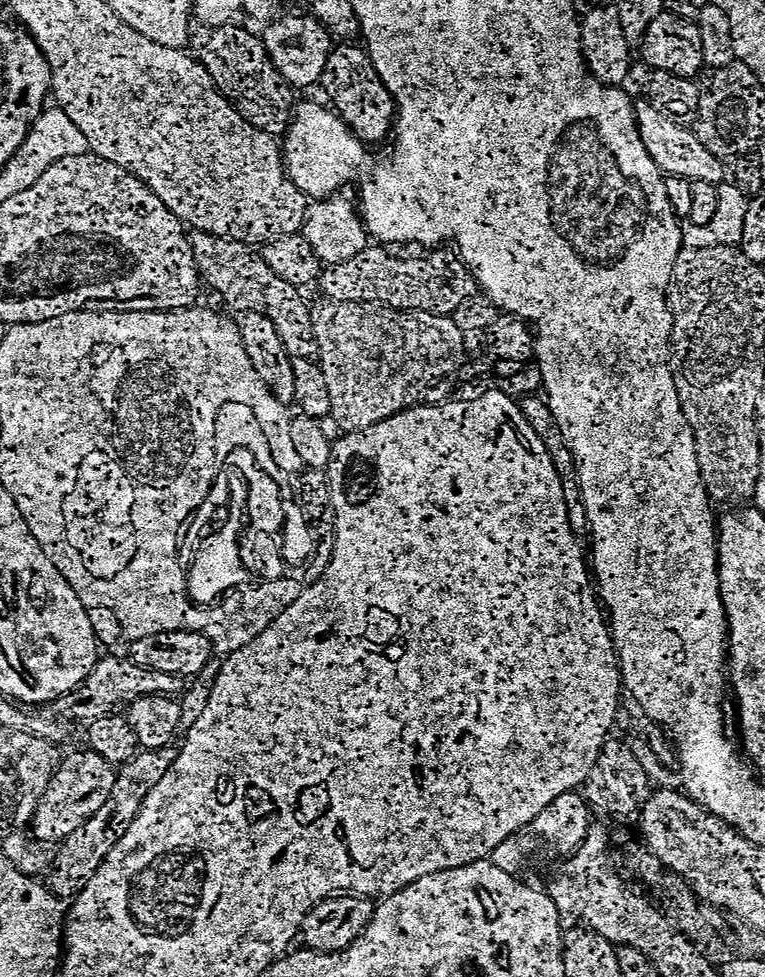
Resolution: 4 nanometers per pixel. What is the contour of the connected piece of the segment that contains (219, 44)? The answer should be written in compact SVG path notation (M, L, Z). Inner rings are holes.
M221 27L211 33L202 62L214 78L218 90L234 105L238 114L246 118L246 122L266 134L283 137L292 126L297 93L275 68L261 37L256 32L236 27Z

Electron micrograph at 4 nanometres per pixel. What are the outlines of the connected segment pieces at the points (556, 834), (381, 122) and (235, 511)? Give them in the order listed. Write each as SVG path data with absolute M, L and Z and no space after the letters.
M570 791L559 795L536 818L532 819L525 828L520 828L510 838L506 838L506 841L502 842L502 845L492 852L490 857L492 864L506 873L516 876L536 856L542 854L560 856L559 858L570 856L584 843L590 831L588 815L590 815L590 809L581 793Z
M356 44L337 45L326 64L326 70L320 83L330 98L331 107L340 115L357 137L369 146L375 146L391 137L398 115L396 100L382 82L367 51Z
M217 477L207 501L196 514L197 520L200 518L198 526L201 540L194 554L192 568L190 566L187 571L187 588L189 597L199 606L215 605L224 595L243 587L250 578L242 564L239 543L246 520L246 496L240 492L232 500L231 492L230 479Z

